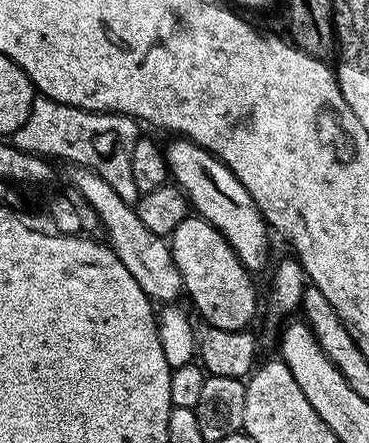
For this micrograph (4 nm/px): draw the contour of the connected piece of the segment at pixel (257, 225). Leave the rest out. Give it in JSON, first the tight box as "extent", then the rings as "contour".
{"extent":[163,137,271,273],"contour":[[[180,137],[172,140],[174,143],[164,148],[163,154],[172,182],[181,188],[189,206],[200,218],[206,219],[212,227],[225,232],[225,239],[235,249],[239,261],[250,273],[258,273],[265,267],[269,259],[269,235],[271,228],[261,216],[261,210],[255,205],[251,193],[207,149],[203,149],[198,143],[192,143],[190,139]]]}

